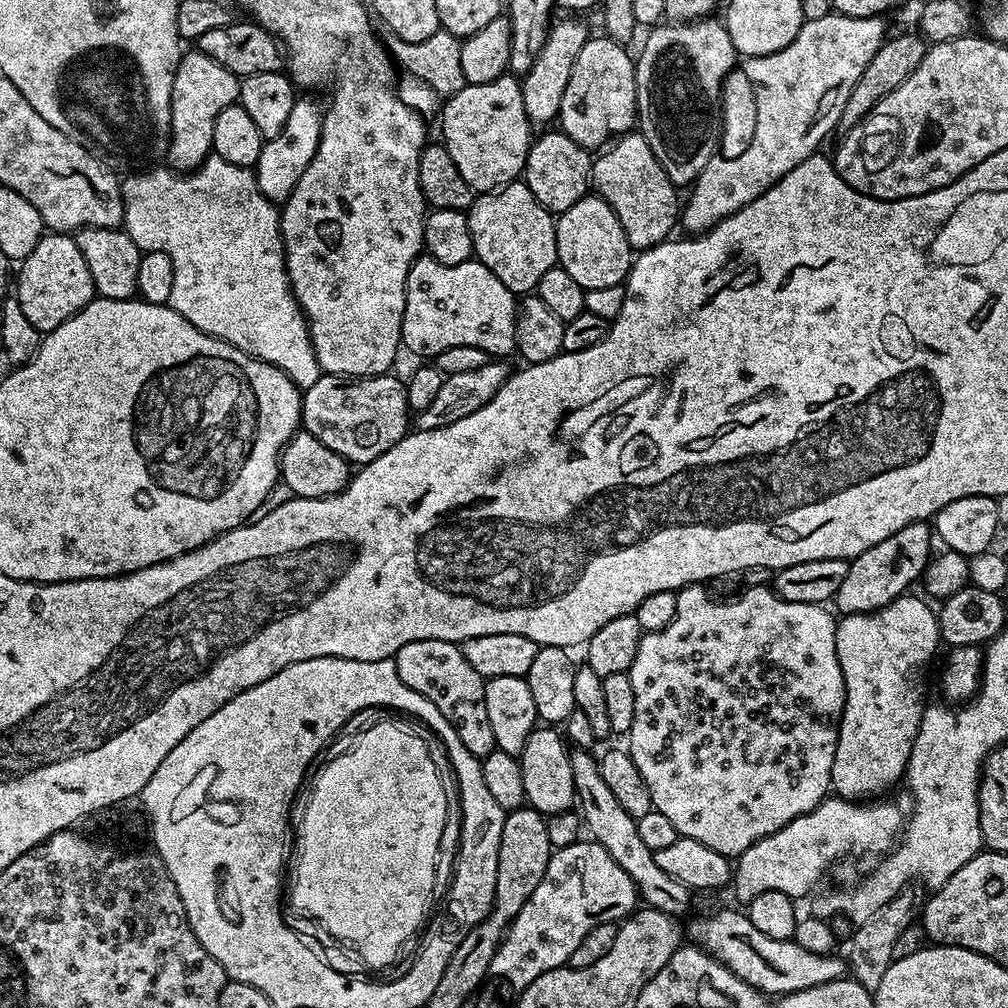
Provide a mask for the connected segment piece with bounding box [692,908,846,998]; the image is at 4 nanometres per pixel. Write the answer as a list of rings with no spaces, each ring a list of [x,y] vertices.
[[[724,908],[721,912],[712,912],[692,924],[692,936],[697,945],[709,956],[725,964],[742,982],[754,986],[772,998],[779,998],[785,992],[810,990],[810,986],[822,986],[826,982],[841,979],[846,972],[846,964],[839,955],[823,956],[810,954],[796,944],[795,939],[779,940],[770,938],[750,922],[743,911],[735,912]]]

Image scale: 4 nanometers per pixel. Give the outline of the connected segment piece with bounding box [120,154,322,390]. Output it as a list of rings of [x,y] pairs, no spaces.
[[[215,154],[208,155],[204,163],[199,168],[193,168],[191,172],[177,172],[171,167],[163,167],[156,168],[153,172],[136,172],[133,176],[123,177],[120,193],[124,199],[123,231],[127,232],[130,239],[140,247],[141,253],[161,252],[170,258],[170,262],[174,262],[174,286],[170,290],[168,304],[175,312],[182,314],[182,318],[186,318],[186,322],[190,322],[190,326],[198,326],[198,330],[202,330],[219,340],[230,342],[230,346],[250,354],[262,362],[278,366],[278,370],[285,372],[295,382],[297,388],[303,390],[314,386],[314,382],[322,373],[312,349],[312,339],[308,333],[308,321],[304,319],[300,305],[292,296],[292,287],[288,285],[288,271],[284,265],[284,240],[280,237],[281,209],[266,199],[258,190],[255,171],[251,168],[234,166],[234,162],[226,162],[226,158]]]

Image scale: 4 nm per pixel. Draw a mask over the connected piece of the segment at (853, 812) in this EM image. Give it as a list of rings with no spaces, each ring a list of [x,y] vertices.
[[[825,798],[814,810],[794,818],[794,822],[782,826],[782,830],[774,830],[774,834],[754,842],[754,846],[735,857],[730,881],[731,891],[736,891],[737,898],[744,906],[758,898],[758,894],[766,894],[770,890],[778,890],[793,898],[808,896],[823,882],[824,875],[831,870],[832,864],[839,860],[852,855],[880,858],[891,852],[903,833],[905,823],[905,809],[903,812],[892,800],[884,801],[884,798],[880,798],[875,802],[857,802],[843,798]]]

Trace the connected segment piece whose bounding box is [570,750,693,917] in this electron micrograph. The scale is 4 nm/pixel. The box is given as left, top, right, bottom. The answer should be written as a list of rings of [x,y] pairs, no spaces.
[[[576,750],[570,755],[570,770],[574,770],[576,804],[587,835],[595,843],[601,844],[606,854],[610,854],[610,858],[614,858],[614,862],[618,862],[618,866],[622,866],[622,870],[630,874],[639,899],[647,907],[679,917],[680,912],[687,910],[693,893],[682,882],[670,878],[670,874],[665,874],[658,867],[658,862],[654,862],[654,852],[650,850],[650,846],[642,843],[636,820],[630,814],[626,814],[626,810],[622,810],[622,805],[615,800],[614,793],[606,787],[606,781],[600,773],[599,759],[595,755],[591,756],[592,754],[588,750]]]

